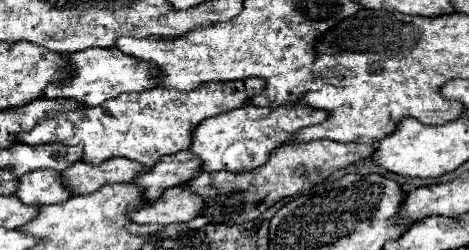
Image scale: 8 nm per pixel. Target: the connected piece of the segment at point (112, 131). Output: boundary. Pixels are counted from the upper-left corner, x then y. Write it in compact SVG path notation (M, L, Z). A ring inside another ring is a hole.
M246 78L232 82L206 82L204 86L198 86L190 92L152 88L140 94L120 94L96 108L80 108L68 112L68 116L46 118L38 122L30 132L16 134L16 140L24 144L48 144L48 142L62 142L68 146L82 144L84 146L82 162L86 164L100 164L108 158L122 156L148 166L164 154L176 154L180 150L188 150L190 134L196 124L200 124L204 118L244 106L248 98L260 92L260 88L264 88L264 80Z

